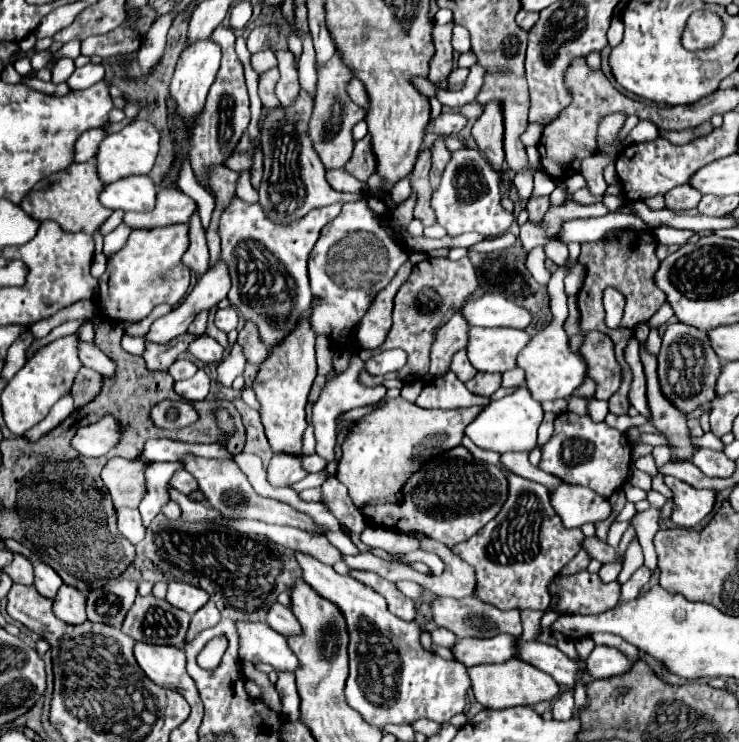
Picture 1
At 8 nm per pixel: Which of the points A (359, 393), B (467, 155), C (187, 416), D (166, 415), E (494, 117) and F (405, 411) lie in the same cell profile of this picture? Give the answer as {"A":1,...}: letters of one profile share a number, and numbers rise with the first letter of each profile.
{"A":1,"B":2,"C":3,"D":3,"E":4,"F":5}

